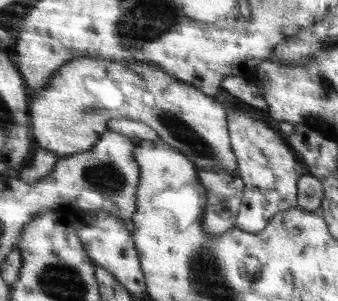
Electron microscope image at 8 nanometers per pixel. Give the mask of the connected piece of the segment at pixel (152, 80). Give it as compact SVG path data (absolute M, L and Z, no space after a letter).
M102 57L78 58L61 67L45 89L31 93L31 120L37 147L49 149L62 157L89 152L101 135L109 131L110 121L130 118L146 122L146 125L157 130L160 140L181 150L199 170L216 169L226 171L232 177L238 176L238 158L229 137L228 109L216 97L210 97L210 94L172 77L156 64L142 60L117 62Z

